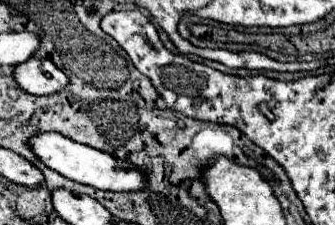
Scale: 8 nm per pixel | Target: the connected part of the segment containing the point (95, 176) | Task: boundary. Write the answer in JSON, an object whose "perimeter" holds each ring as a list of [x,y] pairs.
{"perimeter":[[[57,132],[33,134],[29,138],[29,148],[47,168],[51,168],[51,170],[59,172],[61,176],[67,176],[69,180],[79,182],[79,184],[89,184],[89,186],[95,186],[99,190],[113,190],[113,192],[137,192],[145,184],[143,174],[137,172],[131,164],[121,162],[107,152],[95,150],[95,148],[79,144],[79,142],[73,142],[73,140],[69,140]]]}

